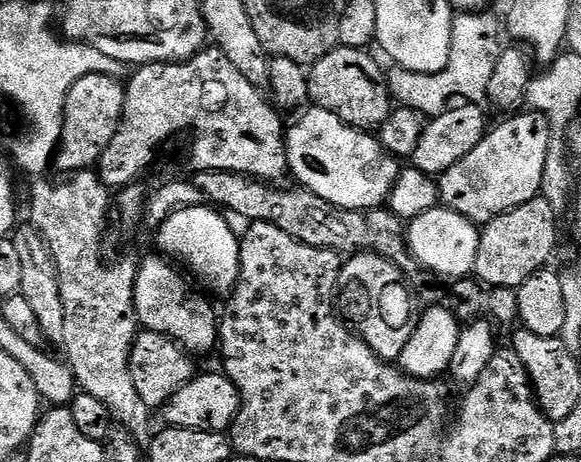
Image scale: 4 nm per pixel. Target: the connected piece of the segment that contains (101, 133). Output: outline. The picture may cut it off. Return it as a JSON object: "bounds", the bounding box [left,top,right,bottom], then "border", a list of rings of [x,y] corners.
{"bounds":[52,74,126,175],"border":[[[89,74],[80,76],[68,92],[62,140],[52,159],[63,175],[74,175],[78,171],[97,167],[104,156],[104,148],[112,144],[124,116],[126,88],[121,77],[113,74]]]}

